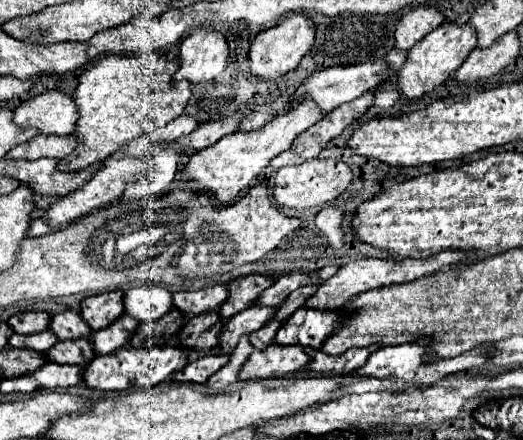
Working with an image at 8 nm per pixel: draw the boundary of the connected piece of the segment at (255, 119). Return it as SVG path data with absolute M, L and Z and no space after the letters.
M255 111L255 113L251 113L245 121L243 121L243 125L239 127L239 131L253 131L253 129L259 129L259 127L263 127L265 123L269 123L271 121L271 113L267 113L267 111Z

